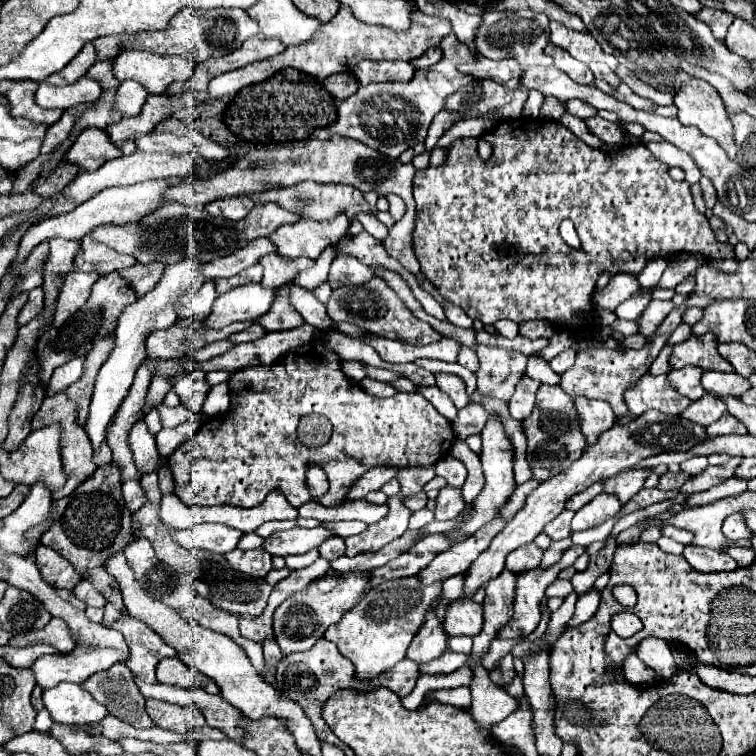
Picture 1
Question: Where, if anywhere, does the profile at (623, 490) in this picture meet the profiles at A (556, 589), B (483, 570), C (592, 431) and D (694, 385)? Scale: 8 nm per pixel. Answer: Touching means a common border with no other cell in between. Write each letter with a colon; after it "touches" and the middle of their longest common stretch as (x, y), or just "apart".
A: apart
B: touches (617, 473)
C: apart
D: apart

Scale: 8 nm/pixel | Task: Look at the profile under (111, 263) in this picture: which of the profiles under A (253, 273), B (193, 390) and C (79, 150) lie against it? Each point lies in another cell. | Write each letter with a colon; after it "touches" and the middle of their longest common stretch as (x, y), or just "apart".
A: apart
B: apart
C: apart

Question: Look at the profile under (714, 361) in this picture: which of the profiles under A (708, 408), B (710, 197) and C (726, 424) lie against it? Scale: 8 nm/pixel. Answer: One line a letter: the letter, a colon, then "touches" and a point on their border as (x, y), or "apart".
A: apart
B: apart
C: apart

